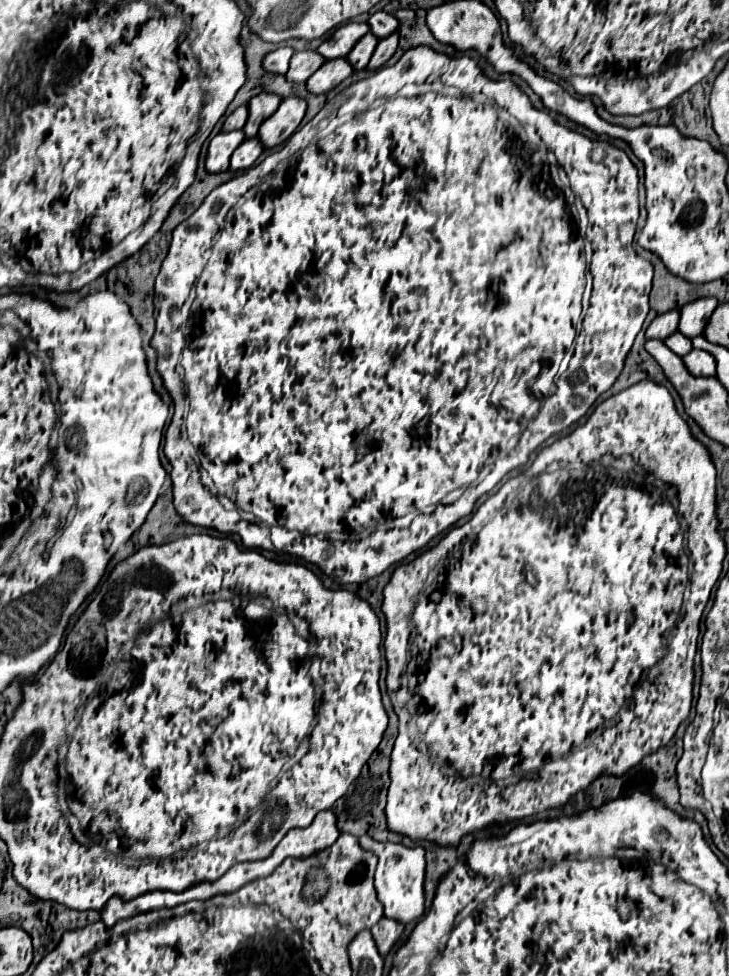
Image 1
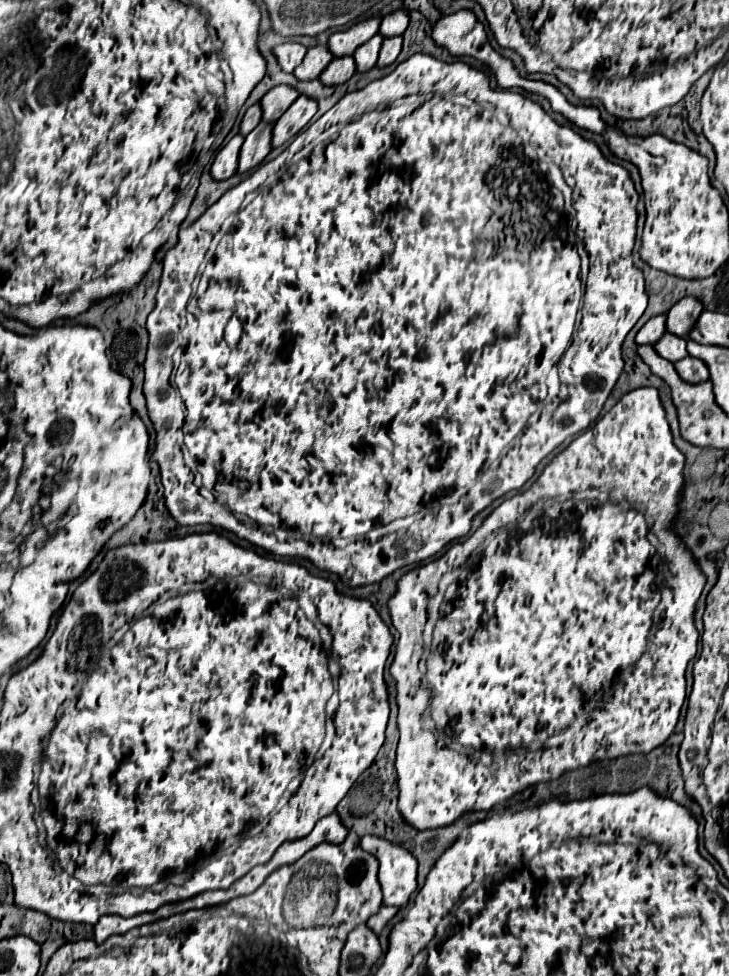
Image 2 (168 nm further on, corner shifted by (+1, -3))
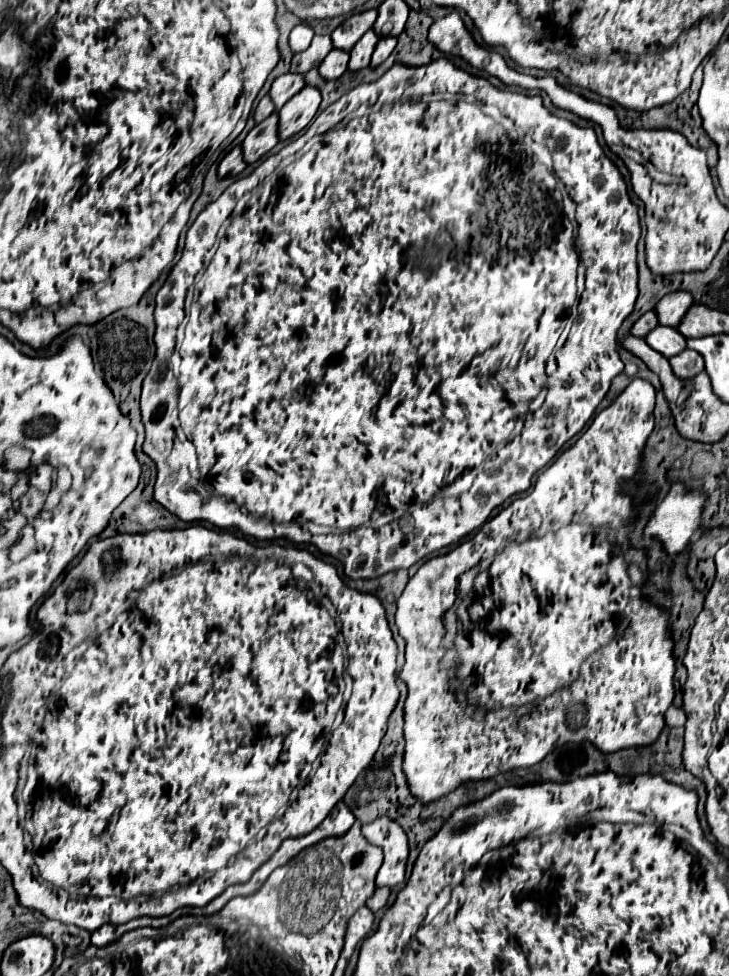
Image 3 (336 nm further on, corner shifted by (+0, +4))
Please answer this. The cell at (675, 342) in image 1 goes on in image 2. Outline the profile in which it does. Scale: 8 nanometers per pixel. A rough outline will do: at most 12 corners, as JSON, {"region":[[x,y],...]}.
{"region":[[670,332],[654,344],[656,352],[678,362],[686,352],[686,340]]}

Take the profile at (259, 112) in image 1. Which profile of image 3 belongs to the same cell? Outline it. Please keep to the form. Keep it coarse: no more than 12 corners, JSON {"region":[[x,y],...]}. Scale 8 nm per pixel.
{"region":[[285,73],[271,85],[279,111],[305,87],[303,75]]}

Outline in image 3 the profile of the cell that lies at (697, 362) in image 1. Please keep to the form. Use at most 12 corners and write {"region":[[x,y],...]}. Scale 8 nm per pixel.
{"region":[[685,349],[671,357],[673,373],[691,379],[705,369],[697,351]]}

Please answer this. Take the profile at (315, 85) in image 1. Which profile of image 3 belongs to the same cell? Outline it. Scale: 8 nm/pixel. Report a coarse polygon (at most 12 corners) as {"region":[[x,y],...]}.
{"region":[[329,51],[319,65],[323,79],[339,79],[347,71],[349,53]]}

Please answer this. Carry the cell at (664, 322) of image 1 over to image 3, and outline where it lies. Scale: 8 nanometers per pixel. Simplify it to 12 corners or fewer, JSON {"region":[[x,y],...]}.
{"region":[[647,311],[633,327],[631,335],[645,337],[659,325],[657,313]]}

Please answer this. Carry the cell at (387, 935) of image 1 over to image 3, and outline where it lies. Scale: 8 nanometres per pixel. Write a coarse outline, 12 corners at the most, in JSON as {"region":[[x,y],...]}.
{"region":[[375,887],[367,899],[367,907],[373,913],[385,907],[389,889]]}

